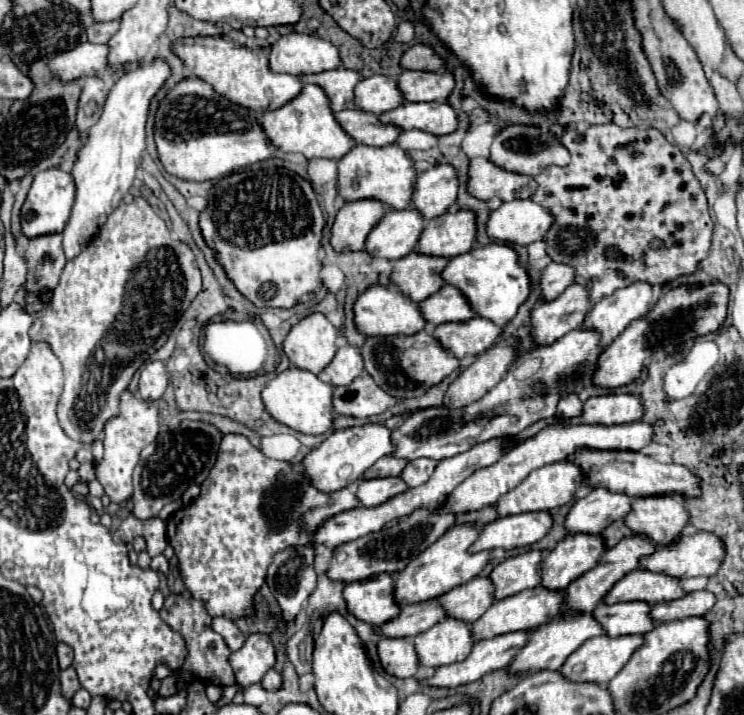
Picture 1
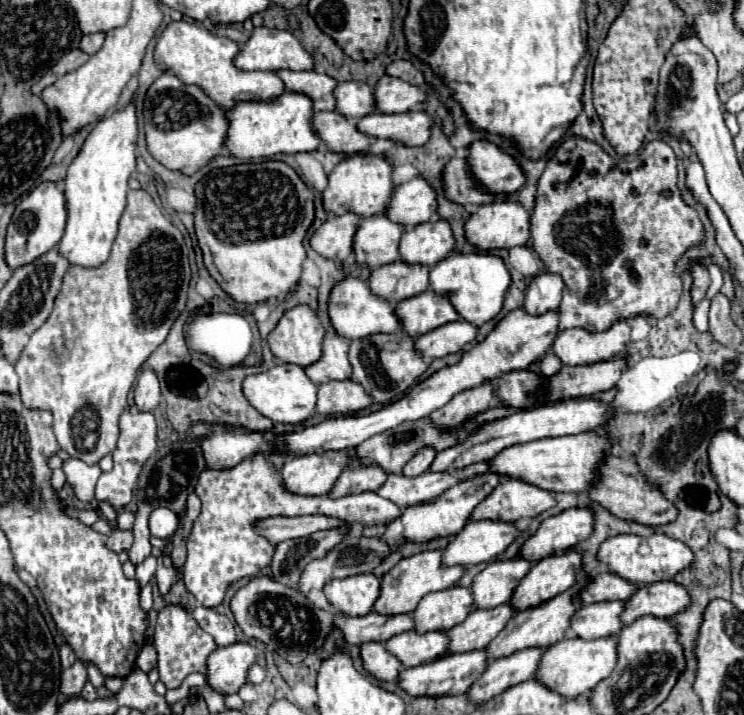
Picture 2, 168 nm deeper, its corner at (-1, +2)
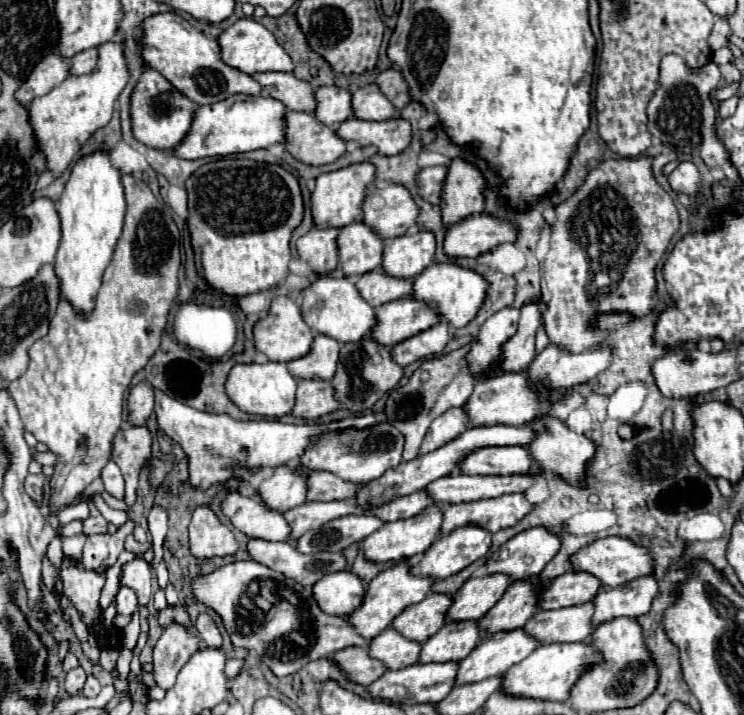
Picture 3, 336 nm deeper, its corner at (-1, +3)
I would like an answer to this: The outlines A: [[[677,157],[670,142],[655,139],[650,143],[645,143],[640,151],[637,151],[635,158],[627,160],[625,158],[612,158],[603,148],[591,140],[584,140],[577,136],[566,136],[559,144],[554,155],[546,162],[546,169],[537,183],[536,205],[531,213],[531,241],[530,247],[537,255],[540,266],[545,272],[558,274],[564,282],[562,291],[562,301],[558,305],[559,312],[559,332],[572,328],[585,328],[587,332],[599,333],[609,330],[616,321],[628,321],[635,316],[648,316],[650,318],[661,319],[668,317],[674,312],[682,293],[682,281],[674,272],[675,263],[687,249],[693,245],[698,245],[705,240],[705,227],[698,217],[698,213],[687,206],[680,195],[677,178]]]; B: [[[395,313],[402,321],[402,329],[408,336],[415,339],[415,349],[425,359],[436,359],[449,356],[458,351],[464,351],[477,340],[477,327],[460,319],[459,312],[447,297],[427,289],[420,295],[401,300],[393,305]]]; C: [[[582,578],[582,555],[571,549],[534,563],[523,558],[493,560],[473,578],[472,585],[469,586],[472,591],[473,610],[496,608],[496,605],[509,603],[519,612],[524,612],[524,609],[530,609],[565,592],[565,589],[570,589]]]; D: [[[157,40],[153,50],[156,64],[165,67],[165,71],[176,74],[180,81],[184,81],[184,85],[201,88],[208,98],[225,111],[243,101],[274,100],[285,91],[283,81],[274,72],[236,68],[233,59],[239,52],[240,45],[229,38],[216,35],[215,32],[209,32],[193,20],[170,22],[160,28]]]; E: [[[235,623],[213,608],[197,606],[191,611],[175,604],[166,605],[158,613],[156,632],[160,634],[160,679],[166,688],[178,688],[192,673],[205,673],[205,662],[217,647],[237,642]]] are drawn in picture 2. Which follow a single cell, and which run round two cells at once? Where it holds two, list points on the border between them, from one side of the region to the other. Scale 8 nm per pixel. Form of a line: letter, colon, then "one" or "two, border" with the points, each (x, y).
A: one
B: two, border (459, 319), (448, 321), (414, 338)
C: two, border (532, 563), (523, 578), (515, 586), (509, 602)
D: one
E: two, border (191, 611), (193, 619), (213, 639), (217, 646)

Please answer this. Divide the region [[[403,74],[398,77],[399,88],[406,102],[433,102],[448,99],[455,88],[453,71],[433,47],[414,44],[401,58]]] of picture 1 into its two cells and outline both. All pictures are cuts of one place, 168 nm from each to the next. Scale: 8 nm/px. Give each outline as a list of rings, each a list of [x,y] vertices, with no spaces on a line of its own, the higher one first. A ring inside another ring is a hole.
[[[414,44],[401,58],[404,70],[440,71],[446,68],[446,61],[433,47],[427,44]]]
[[[442,68],[440,71],[404,70],[398,77],[399,88],[406,102],[433,102],[448,99],[455,88],[453,71]]]

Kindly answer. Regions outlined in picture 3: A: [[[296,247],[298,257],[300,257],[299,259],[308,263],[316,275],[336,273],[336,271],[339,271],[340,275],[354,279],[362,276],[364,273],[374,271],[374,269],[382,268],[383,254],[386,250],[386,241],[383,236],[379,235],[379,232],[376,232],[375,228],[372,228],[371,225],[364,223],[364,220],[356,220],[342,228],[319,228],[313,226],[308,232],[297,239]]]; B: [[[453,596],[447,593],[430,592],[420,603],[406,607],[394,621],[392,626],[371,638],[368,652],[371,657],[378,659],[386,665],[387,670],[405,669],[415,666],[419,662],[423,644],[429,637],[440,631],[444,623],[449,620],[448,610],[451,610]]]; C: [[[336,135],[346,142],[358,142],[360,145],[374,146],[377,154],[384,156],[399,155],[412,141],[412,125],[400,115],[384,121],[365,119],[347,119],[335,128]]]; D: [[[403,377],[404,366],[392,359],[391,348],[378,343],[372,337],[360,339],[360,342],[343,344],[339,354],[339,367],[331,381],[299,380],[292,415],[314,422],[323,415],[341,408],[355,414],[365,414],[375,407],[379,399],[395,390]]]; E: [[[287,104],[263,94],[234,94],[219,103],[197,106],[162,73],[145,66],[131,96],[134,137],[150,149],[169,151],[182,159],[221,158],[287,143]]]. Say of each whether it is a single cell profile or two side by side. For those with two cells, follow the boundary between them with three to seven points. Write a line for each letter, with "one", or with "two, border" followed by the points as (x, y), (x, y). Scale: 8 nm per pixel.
A: two, border (340, 228), (338, 233), (338, 270)
B: two, border (391, 627), (393, 626), (407, 638), (423, 643)
C: one
D: two, border (331, 381), (334, 394), (342, 407)
E: two, border (197, 106), (186, 137), (178, 146), (170, 151)

